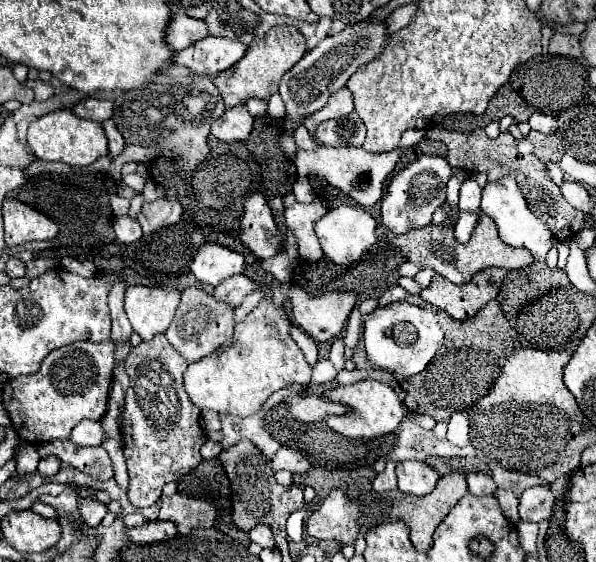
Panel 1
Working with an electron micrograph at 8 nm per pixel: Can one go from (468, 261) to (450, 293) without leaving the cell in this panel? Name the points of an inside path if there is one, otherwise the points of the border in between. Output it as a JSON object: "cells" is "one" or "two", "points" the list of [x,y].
{"cells":"two","points":[[436,274],[445,277],[445,279],[455,283],[455,285],[462,285],[468,283],[479,271],[489,267],[508,269],[510,272]]}

